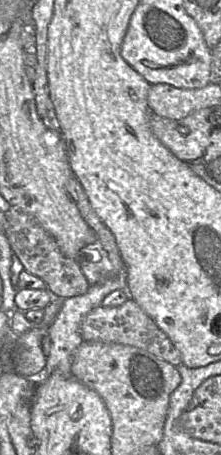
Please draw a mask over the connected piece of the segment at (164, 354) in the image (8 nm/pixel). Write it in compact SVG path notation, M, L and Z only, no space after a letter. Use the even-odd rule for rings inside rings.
M130 297L122 305L117 307L99 306L93 309L82 320L79 333L81 339L86 342L133 346L153 354L174 367L182 365L181 354L168 336Z

